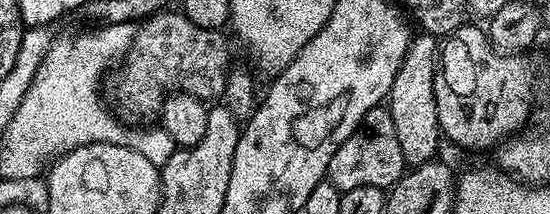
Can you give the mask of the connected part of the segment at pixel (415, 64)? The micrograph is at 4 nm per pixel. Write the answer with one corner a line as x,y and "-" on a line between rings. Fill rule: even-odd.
427,34
413,35
410,46
406,50
406,58
402,58
402,66
398,70
398,78
394,78
394,86
388,91
387,110
394,118
394,130
398,130
398,142
402,146
405,165
426,164
437,155
442,145
442,133
438,122
438,106
436,105
436,73
438,71
438,40

